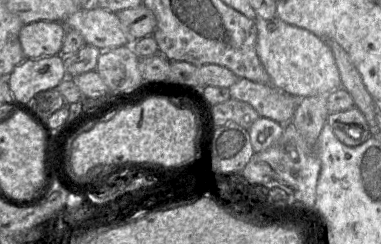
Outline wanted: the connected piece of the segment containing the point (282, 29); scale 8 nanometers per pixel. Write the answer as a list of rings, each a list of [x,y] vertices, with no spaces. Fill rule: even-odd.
[[[277,17],[272,20],[256,18],[255,24],[256,53],[270,77],[271,85],[295,98],[328,95],[341,87],[333,52],[324,39],[306,29],[289,25]]]

